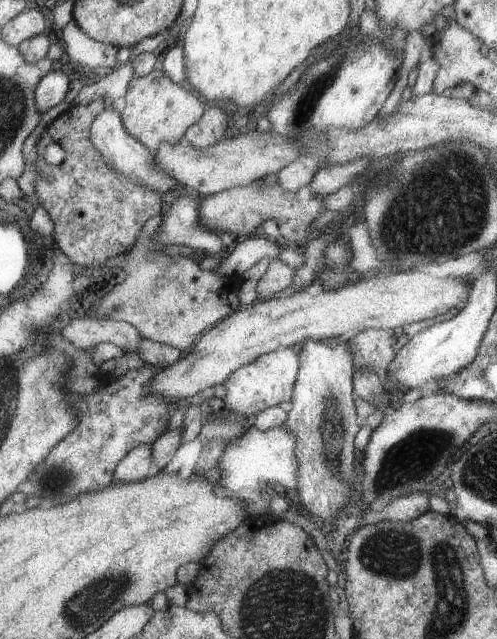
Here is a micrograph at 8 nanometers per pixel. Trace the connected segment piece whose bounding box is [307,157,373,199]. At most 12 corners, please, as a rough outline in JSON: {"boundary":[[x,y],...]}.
{"boundary":[[373,159],[319,168],[307,186],[316,197],[352,182]]}

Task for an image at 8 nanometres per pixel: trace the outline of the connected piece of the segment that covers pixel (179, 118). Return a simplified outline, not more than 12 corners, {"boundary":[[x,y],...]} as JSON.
{"boundary":[[162,67],[130,78],[123,128],[153,152],[207,110]]}

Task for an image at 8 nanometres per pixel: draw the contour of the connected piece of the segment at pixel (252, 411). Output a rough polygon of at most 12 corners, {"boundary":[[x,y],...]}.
{"boundary":[[279,347],[221,383],[226,412],[251,419],[290,401],[297,347]]}

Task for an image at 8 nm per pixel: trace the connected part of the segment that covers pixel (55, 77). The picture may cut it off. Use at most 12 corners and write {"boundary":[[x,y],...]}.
{"boundary":[[68,68],[51,70],[36,84],[40,116],[63,100]]}

